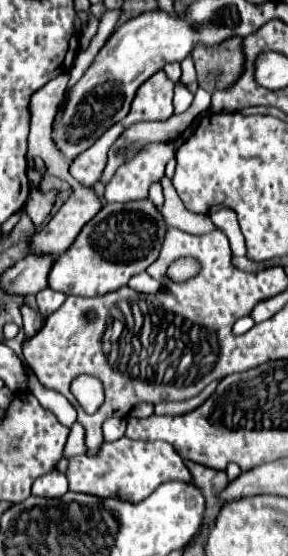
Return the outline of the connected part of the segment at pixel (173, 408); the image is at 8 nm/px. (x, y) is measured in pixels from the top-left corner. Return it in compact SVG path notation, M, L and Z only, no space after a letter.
M216 382L210 384L210 386L206 386L202 394L198 394L198 396L194 396L190 400L182 400L182 402L160 402L160 404L156 404L154 412L156 414L186 414L186 412L198 408L214 390L216 390Z

